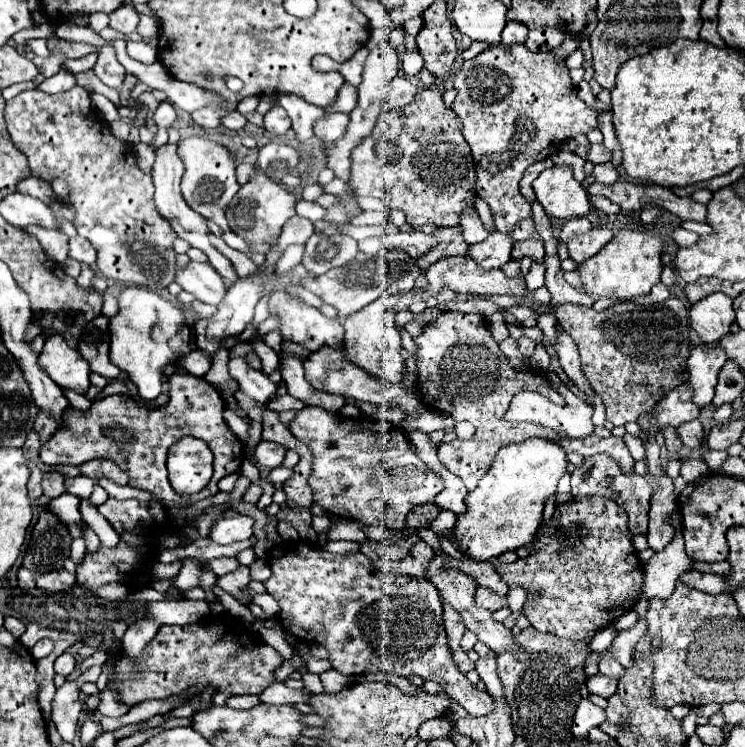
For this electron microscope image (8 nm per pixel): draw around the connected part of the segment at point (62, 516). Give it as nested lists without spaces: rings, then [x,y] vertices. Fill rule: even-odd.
[[[61,494],[59,498],[49,502],[49,512],[57,516],[57,520],[61,520],[61,524],[69,530],[69,534],[73,538],[81,536],[81,514],[79,514],[79,498],[73,494]]]

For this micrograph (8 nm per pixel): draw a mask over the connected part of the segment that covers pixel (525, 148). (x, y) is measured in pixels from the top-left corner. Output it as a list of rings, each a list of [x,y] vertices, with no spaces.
[[[497,44],[483,50],[475,58],[465,60],[453,80],[453,86],[459,94],[451,108],[461,118],[463,136],[471,146],[477,172],[477,196],[481,196],[489,204],[495,218],[495,228],[499,232],[511,234],[519,220],[531,216],[531,204],[523,198],[519,190],[519,180],[523,178],[527,166],[545,160],[547,156],[557,152],[565,138],[577,136],[581,132],[587,134],[589,130],[597,128],[599,112],[579,100],[577,86],[571,84],[567,66],[557,68],[557,62],[553,60],[553,56],[549,56],[549,52],[535,54],[529,52],[523,44]]]

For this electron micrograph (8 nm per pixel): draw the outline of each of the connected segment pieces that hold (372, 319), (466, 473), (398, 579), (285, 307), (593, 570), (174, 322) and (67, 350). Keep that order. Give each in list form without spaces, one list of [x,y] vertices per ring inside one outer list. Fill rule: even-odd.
[[[401,294],[397,296],[381,296],[375,302],[367,304],[363,310],[355,312],[345,320],[345,346],[347,356],[361,368],[369,370],[369,374],[375,374],[389,382],[403,382],[405,374],[405,360],[401,358],[401,330],[395,326],[395,310],[393,304],[397,304]]]
[[[443,312],[435,322],[423,328],[423,334],[415,338],[417,344],[417,390],[421,402],[427,408],[441,410],[455,420],[467,420],[475,426],[475,436],[471,440],[453,440],[439,446],[441,464],[457,474],[467,490],[475,490],[477,482],[489,470],[489,464],[499,448],[523,442],[527,438],[550,438],[548,428],[530,422],[507,422],[505,412],[517,392],[533,390],[547,396],[551,402],[565,406],[563,396],[549,386],[547,374],[543,372],[517,372],[507,356],[499,350],[487,322],[479,314],[463,312]]]
[[[283,542],[267,554],[271,578],[265,582],[267,592],[279,602],[281,626],[301,642],[317,642],[327,648],[329,662],[345,676],[389,672],[397,676],[421,676],[423,680],[439,682],[447,696],[457,700],[471,716],[485,716],[493,710],[493,698],[477,690],[457,668],[453,652],[447,644],[443,628],[441,596],[427,578],[399,576],[385,572],[381,560],[371,560],[361,552],[331,554],[321,548],[311,548],[305,542]]]
[[[275,290],[269,308],[279,316],[279,332],[283,340],[303,344],[315,352],[323,346],[343,346],[343,326],[339,320],[325,318],[317,308],[293,302],[283,290]]]
[[[577,496],[557,506],[551,522],[539,528],[527,558],[491,564],[509,586],[543,592],[539,602],[527,600],[523,606],[533,628],[569,640],[591,640],[599,628],[629,612],[643,584],[643,564],[631,544],[625,510],[601,496]]]
[[[129,286],[119,294],[119,312],[109,320],[111,362],[127,374],[143,400],[155,400],[163,390],[163,370],[191,352],[189,326],[183,310],[151,290]]]
[[[61,334],[49,336],[45,340],[41,356],[41,368],[49,374],[49,378],[63,386],[63,388],[73,388],[75,392],[85,392],[89,388],[89,364],[87,360],[73,350],[67,340],[63,340]]]

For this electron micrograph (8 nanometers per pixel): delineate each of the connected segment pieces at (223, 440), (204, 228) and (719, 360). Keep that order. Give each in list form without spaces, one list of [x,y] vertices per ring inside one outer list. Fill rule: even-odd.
[[[177,370],[177,374],[172,374],[168,382],[170,383],[169,402],[155,410],[139,406],[131,398],[119,394],[99,398],[87,410],[77,410],[69,406],[61,418],[61,428],[57,428],[51,440],[41,446],[41,462],[49,466],[67,466],[67,464],[81,466],[95,458],[111,458],[117,460],[117,464],[121,464],[121,468],[129,472],[129,486],[139,490],[149,490],[165,502],[189,502],[189,500],[199,502],[211,494],[217,494],[219,492],[217,482],[223,476],[241,470],[245,458],[243,454],[245,446],[227,428],[223,420],[225,402],[209,382],[185,374],[181,370]],[[187,434],[207,442],[209,450],[213,452],[215,456],[213,478],[201,492],[193,496],[179,496],[167,480],[165,454],[171,444],[175,444],[181,436]]]
[[[163,144],[163,146],[157,148],[157,160],[155,160],[155,164],[153,164],[155,204],[157,204],[159,212],[161,212],[161,216],[171,222],[171,226],[173,226],[173,230],[177,232],[179,238],[187,240],[193,248],[199,248],[201,252],[205,252],[207,258],[209,258],[209,264],[217,270],[217,274],[219,274],[223,280],[235,282],[239,276],[237,276],[233,264],[231,264],[231,262],[211,244],[211,240],[209,240],[209,238],[211,238],[211,230],[209,230],[209,226],[207,226],[207,220],[201,218],[197,212],[193,212],[193,210],[187,206],[187,202],[183,200],[183,196],[181,196],[179,182],[181,182],[181,176],[183,176],[183,164],[181,164],[181,158],[177,156],[175,150],[177,150],[177,144]]]
[[[693,344],[691,356],[687,360],[689,368],[689,384],[695,390],[693,402],[699,406],[709,406],[713,400],[713,392],[717,386],[717,374],[721,366],[727,362],[725,350],[709,344]]]

